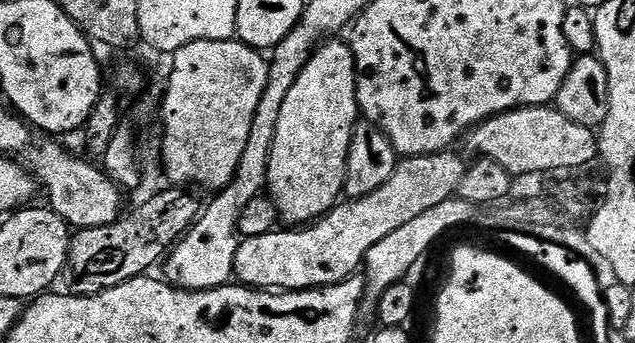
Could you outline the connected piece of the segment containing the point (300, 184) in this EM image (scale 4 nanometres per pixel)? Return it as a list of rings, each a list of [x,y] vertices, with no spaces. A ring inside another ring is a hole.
[[[325,40],[310,54],[299,80],[287,92],[283,109],[279,111],[279,124],[275,124],[275,140],[267,164],[267,194],[278,219],[286,227],[300,228],[323,217],[342,201],[347,172],[347,152],[351,148],[353,127],[359,121],[357,109],[357,65],[348,41]]]

